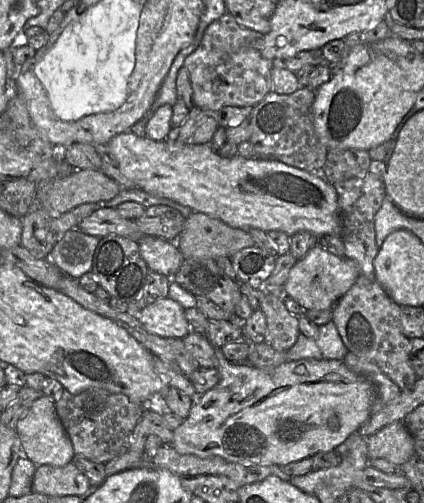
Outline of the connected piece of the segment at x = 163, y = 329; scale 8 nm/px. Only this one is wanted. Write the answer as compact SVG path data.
M166 297L144 307L138 313L137 318L146 331L151 334L182 339L191 330L184 310L178 302Z

